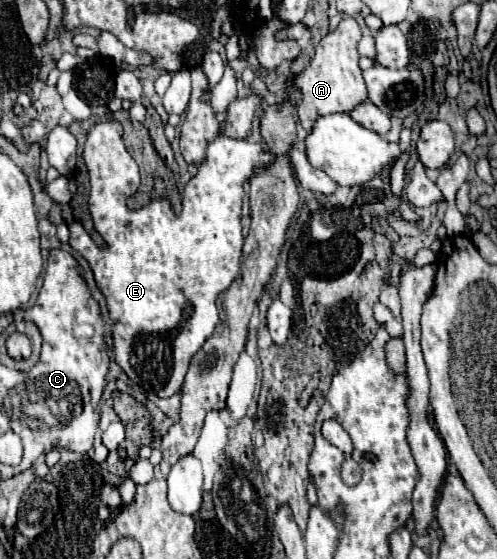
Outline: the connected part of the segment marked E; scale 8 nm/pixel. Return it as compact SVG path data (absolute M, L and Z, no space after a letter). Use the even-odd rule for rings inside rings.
M107 120L95 124L87 132L83 146L83 160L89 170L91 194L89 194L89 212L93 218L95 230L105 240L107 248L97 248L89 238L85 228L79 222L69 224L69 244L79 252L91 266L97 288L101 290L109 318L113 322L113 350L115 362L121 370L145 392L151 392L159 398L169 398L181 390L183 378L187 374L193 354L203 346L203 342L213 334L219 312L215 300L229 284L237 278L243 234L241 234L241 208L245 196L245 182L255 176L255 170L269 168L277 154L267 148L265 142L247 142L217 138L207 148L207 160L199 166L197 176L189 180L183 188L183 210L175 214L167 198L151 200L139 210L127 208L127 198L139 188L139 166L129 156L123 142L123 126L117 120Z

